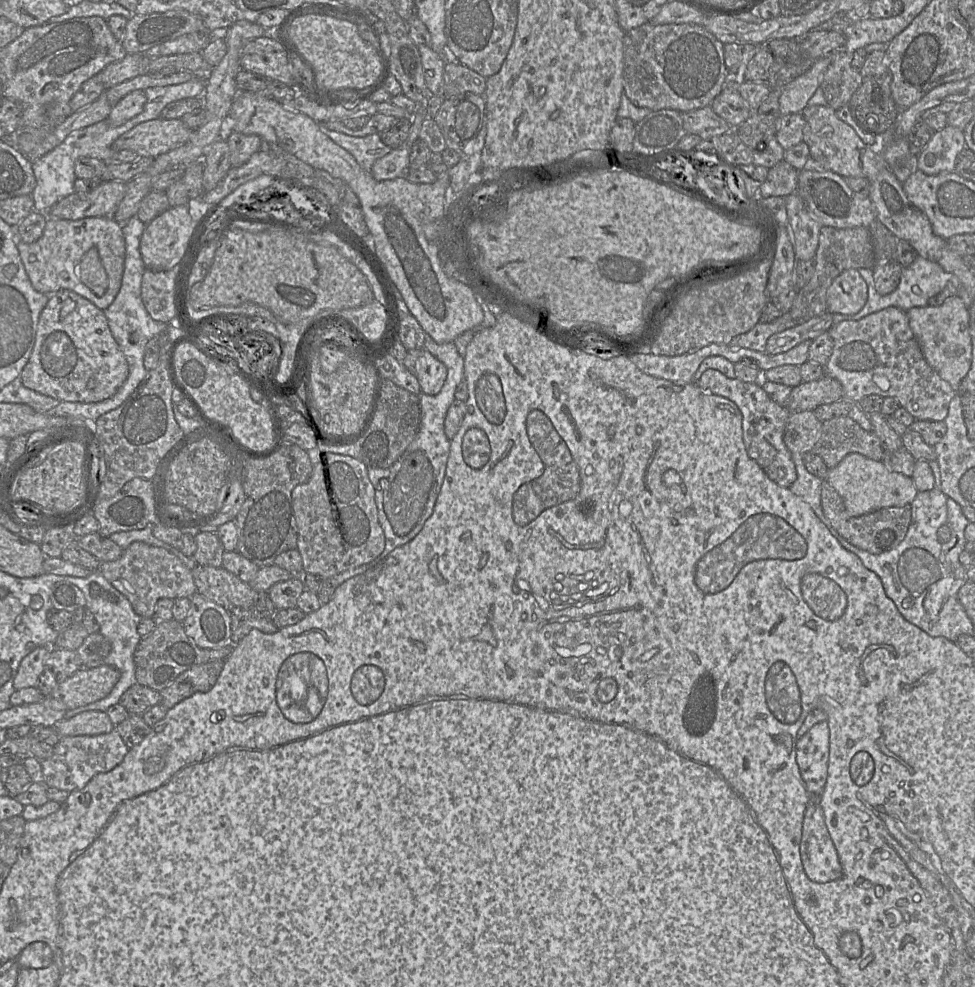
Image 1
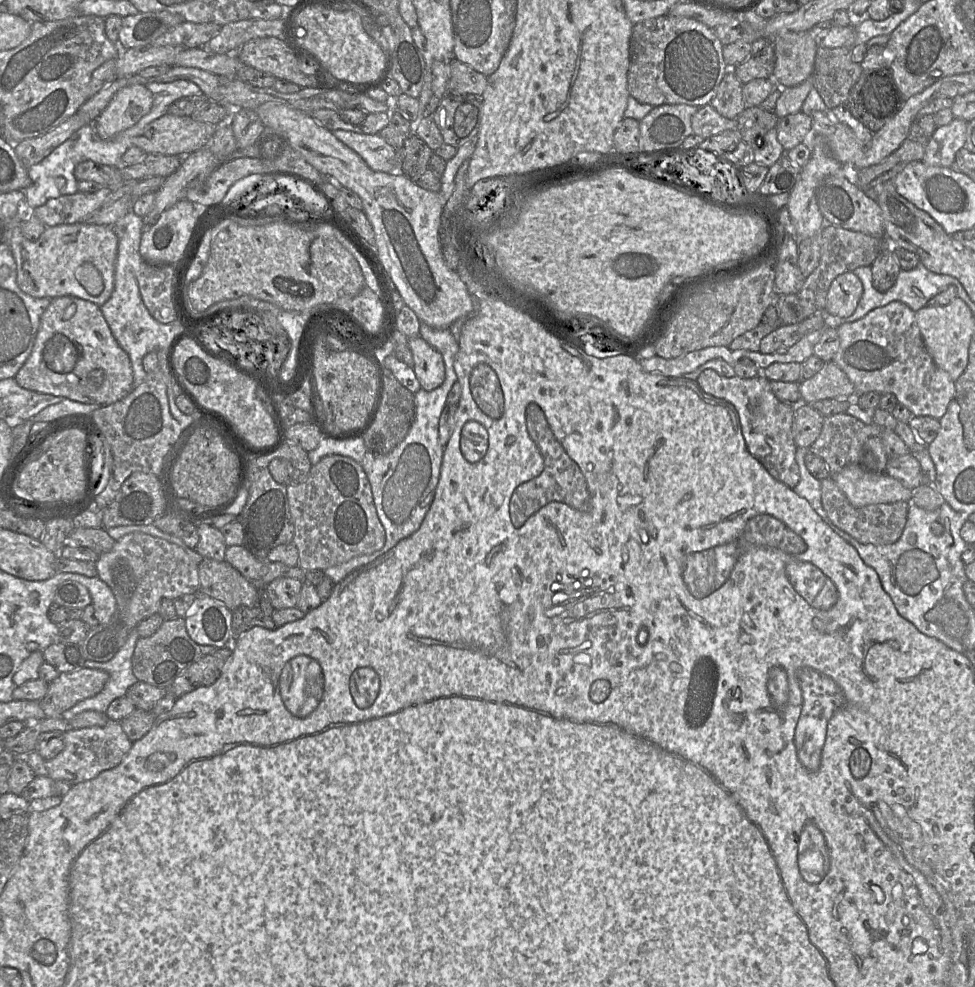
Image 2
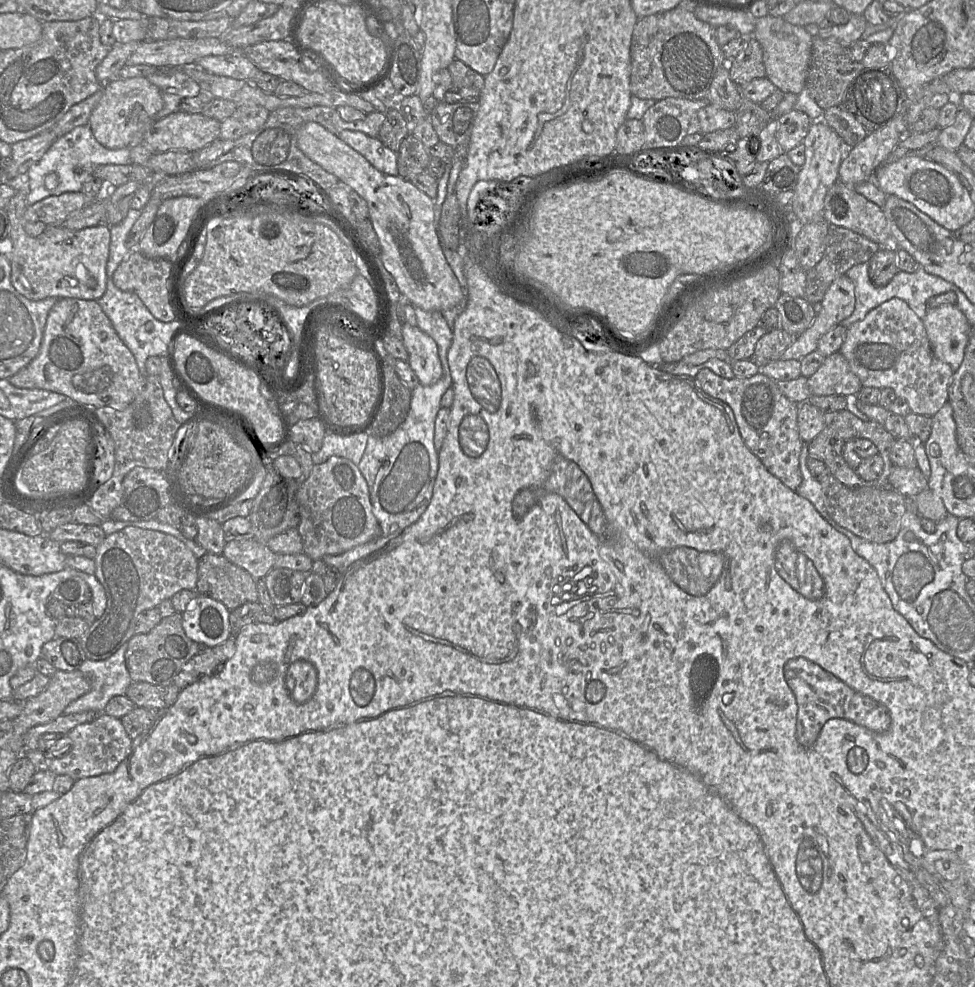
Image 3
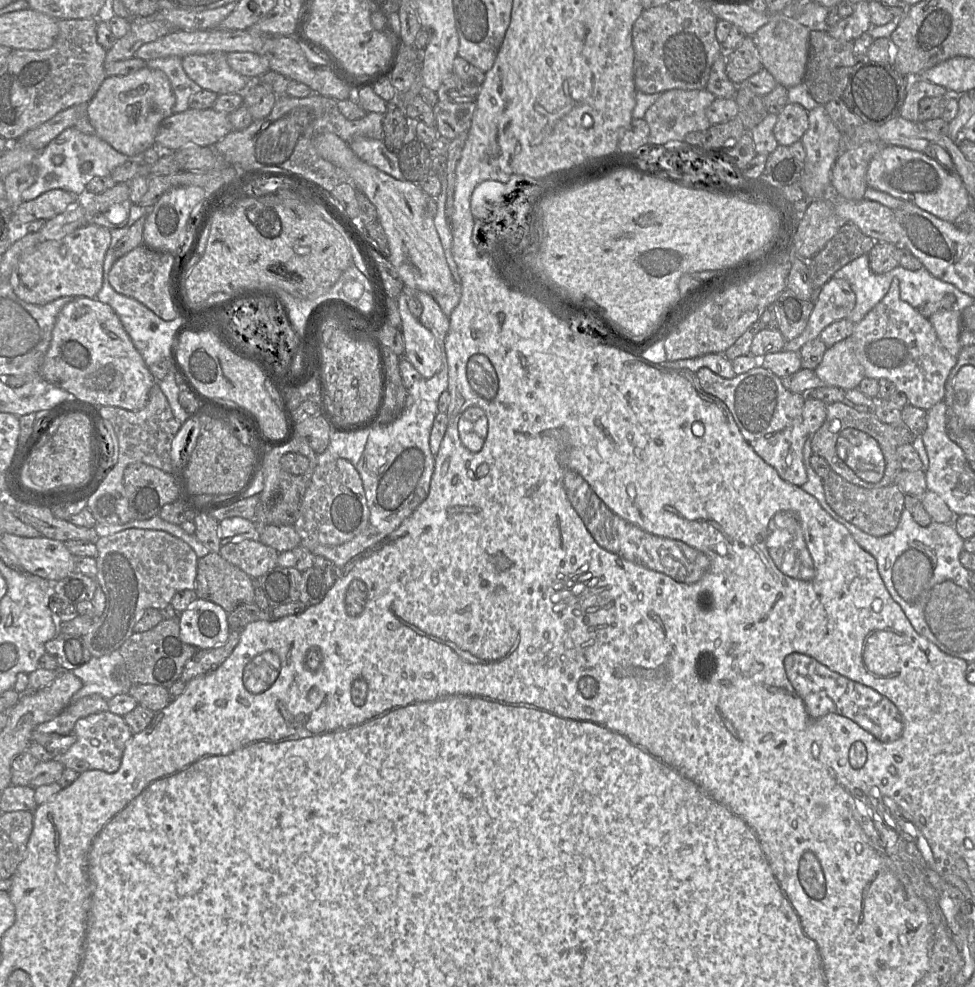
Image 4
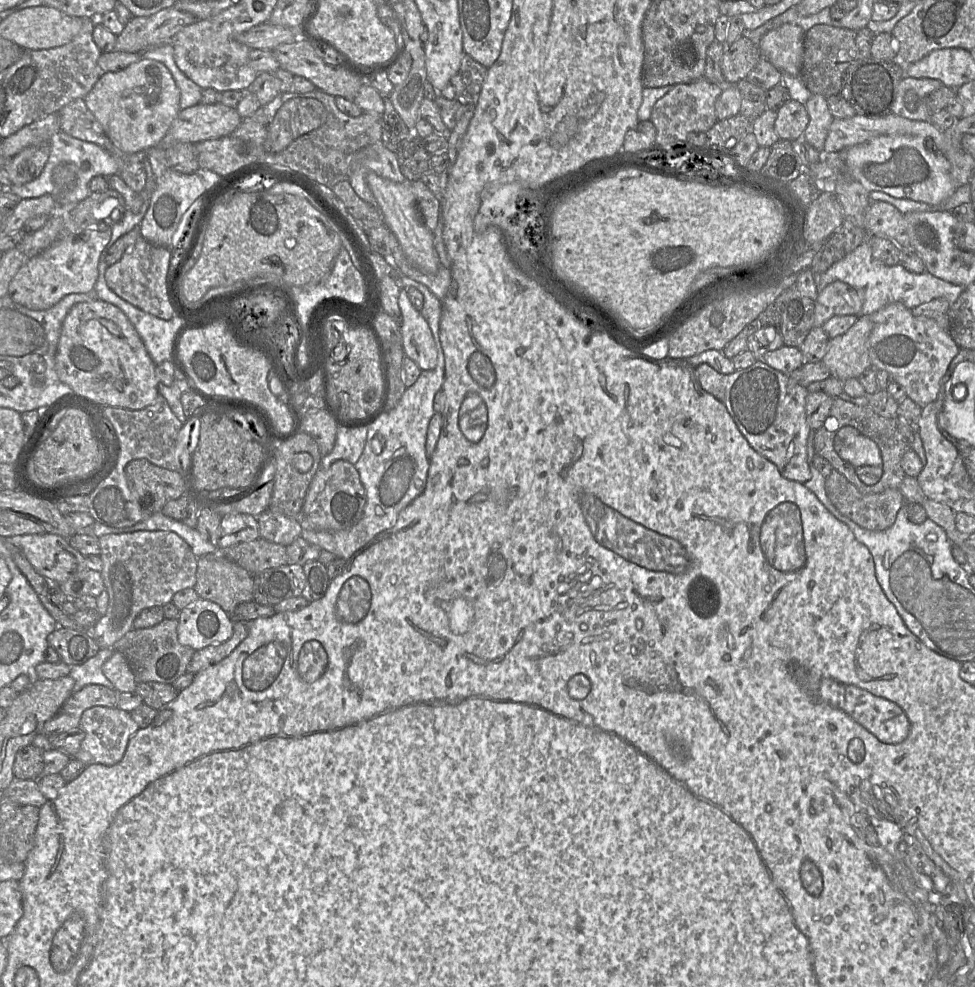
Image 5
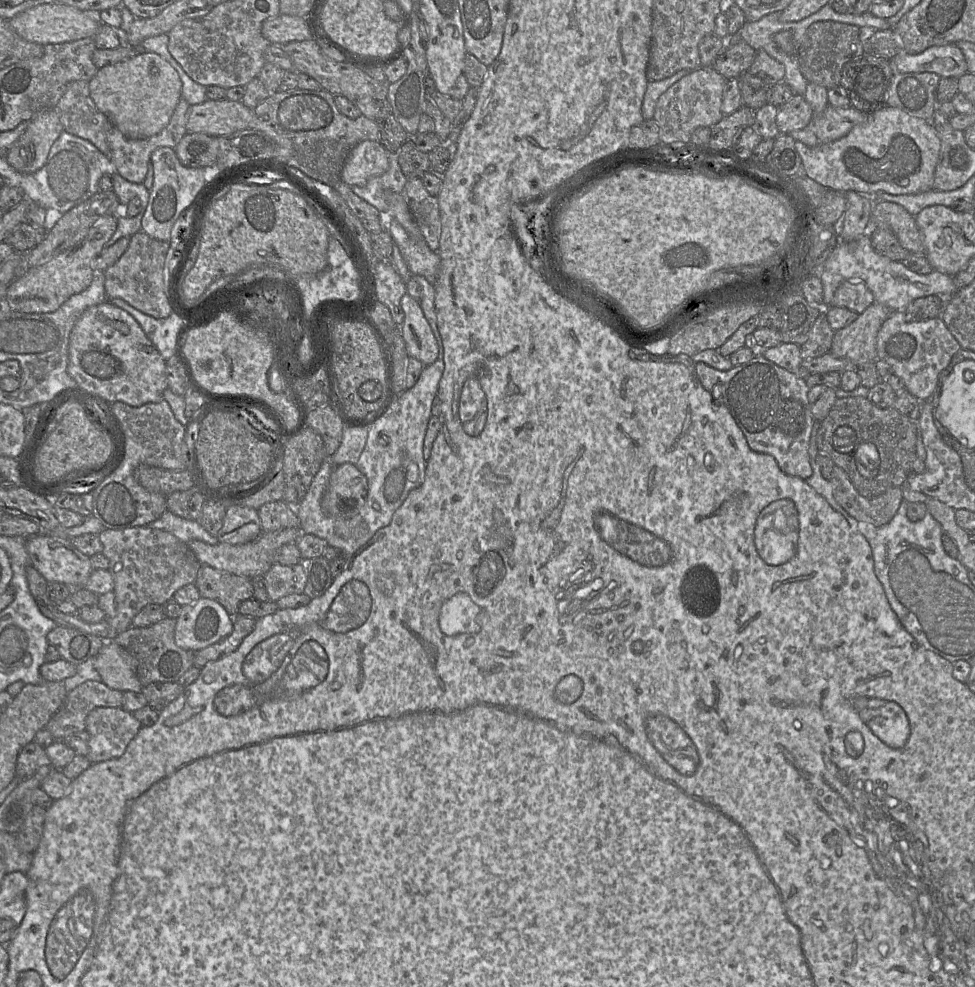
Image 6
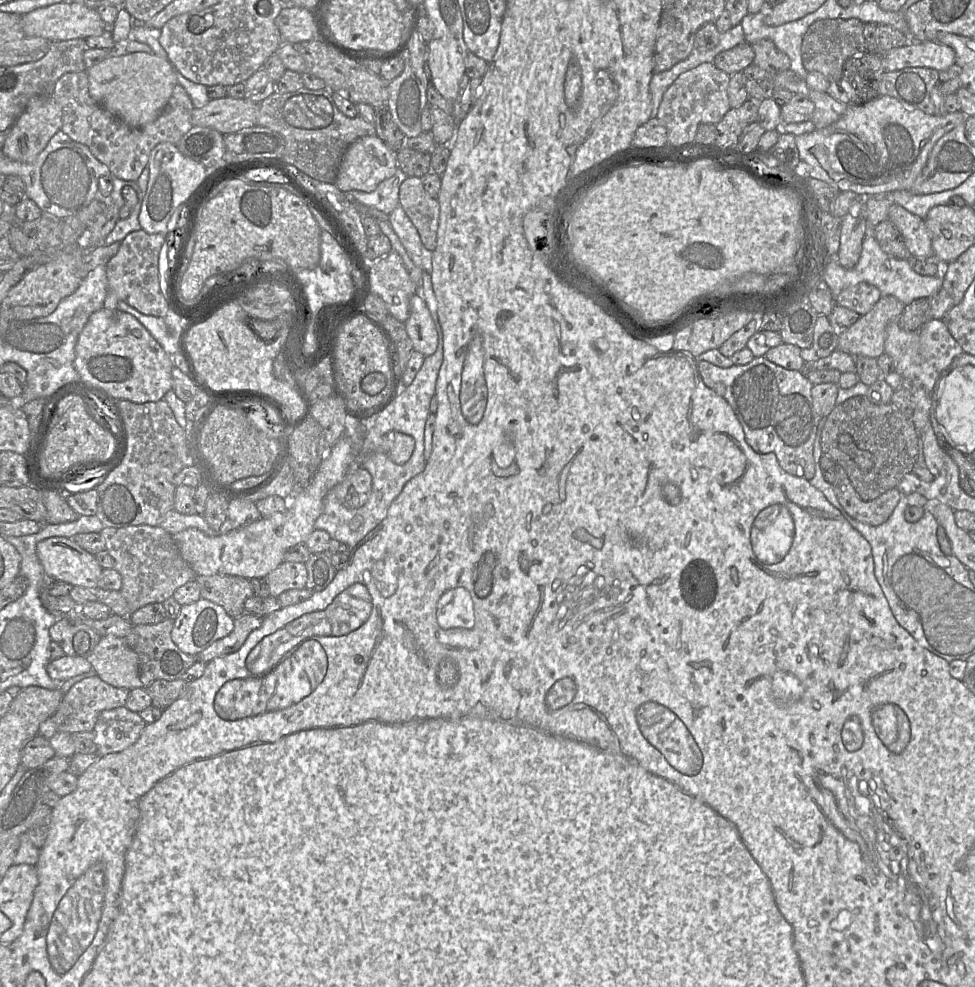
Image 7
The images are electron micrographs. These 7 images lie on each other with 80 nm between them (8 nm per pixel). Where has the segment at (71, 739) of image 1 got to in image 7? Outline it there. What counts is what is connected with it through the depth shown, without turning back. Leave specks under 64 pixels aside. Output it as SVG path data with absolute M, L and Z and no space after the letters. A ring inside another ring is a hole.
M125 706L103 711L93 730L96 754L105 756L127 749L138 740L145 726L146 723L139 713Z

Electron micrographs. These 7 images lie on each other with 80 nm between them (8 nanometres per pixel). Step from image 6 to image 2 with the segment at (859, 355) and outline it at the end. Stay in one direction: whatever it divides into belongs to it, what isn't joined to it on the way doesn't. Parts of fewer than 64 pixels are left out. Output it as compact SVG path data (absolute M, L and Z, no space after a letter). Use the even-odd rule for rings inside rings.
M833 361L825 362L823 367L809 379L799 382L799 391L802 403L812 403L824 399L855 398L855 388L846 373Z

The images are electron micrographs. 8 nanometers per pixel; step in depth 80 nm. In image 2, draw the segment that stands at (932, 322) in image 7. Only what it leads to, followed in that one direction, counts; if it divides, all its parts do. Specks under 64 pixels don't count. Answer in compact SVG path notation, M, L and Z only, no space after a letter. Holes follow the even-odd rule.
M899 301L875 308L864 317L837 328L840 346L833 361L846 373L855 388L855 395L877 392L880 395L893 394L898 403L907 407L914 416L942 418L949 403L955 399L955 381L939 368L928 353L918 327L915 312Z

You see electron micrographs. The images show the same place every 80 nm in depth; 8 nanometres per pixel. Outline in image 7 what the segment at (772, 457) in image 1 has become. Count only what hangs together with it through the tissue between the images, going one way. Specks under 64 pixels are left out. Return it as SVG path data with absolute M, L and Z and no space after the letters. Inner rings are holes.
M764 356L754 357L754 359L747 364L744 364L744 365L734 364L728 368L722 368L722 367L716 366L705 360L698 360L697 367L698 367L699 375L702 378L704 384L710 389L712 389L713 391L715 391L718 395L722 396L732 407L733 411L736 414L736 417L738 418L743 428L745 440L754 451L758 453L763 453L763 454L774 453L777 457L778 463L781 466L781 468L793 476L802 477L808 481L811 478L813 478L815 474L815 465L814 465L814 458L813 458L813 443L814 443L816 432L818 429L818 424L822 417L820 417L820 415L815 410L814 401L811 394L811 390L814 384L812 384L810 380L806 377L804 370L797 371L797 370L785 369L769 361Z

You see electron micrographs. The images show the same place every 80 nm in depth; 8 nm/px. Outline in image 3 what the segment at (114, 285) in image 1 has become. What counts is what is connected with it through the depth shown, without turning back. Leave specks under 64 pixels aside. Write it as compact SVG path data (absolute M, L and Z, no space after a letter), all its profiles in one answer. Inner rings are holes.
M25 175L25 178L22 178L15 183L3 183L3 184L9 184L16 189L15 194L10 199L8 206L6 207L6 212L7 212L9 223L10 223L10 231L9 231L9 241L8 241L8 244L5 246L5 248L8 249L9 261L11 264L10 280L11 280L11 284L15 288L15 290L18 293L20 293L21 295L23 295L24 297L26 297L27 299L35 300L35 301L42 300L47 297L55 297L58 299L61 299L61 298L78 298L78 299L85 299L85 300L100 299L106 291L106 282L107 282L106 266L107 266L107 261L108 261L108 257L109 257L110 240L111 240L110 226L100 224L97 226L86 227L86 228L80 229L80 230L69 230L69 229L63 227L62 225L50 225L50 226L46 227L46 229L43 231L43 233L41 235L39 235L37 237L31 237L31 236L27 235L26 232L24 231L24 224L25 224L24 212L27 207L26 197L29 193L29 186L26 181L26 175ZM88 272L92 276L94 276L97 280L97 285L95 288L88 288L86 286L86 279L88 277Z

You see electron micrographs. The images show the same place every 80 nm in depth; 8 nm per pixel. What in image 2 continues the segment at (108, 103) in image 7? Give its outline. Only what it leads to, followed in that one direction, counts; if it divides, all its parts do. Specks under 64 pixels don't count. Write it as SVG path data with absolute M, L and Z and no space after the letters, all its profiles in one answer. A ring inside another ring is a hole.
M131 84L121 88L93 122L97 134L103 140L114 138L148 114L152 105L153 95L146 85Z

